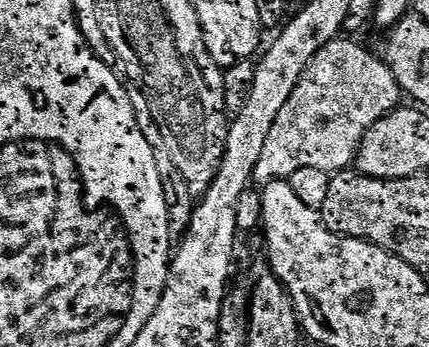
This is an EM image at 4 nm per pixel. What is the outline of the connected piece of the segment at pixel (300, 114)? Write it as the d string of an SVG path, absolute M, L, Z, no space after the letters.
M344 38L333 39L331 42L325 44L317 54L315 54L310 65L308 65L305 73L303 73L301 79L299 80L296 88L293 90L293 94L290 98L288 98L288 102L285 102L284 107L278 113L278 117L274 120L274 124L272 124L272 128L270 129L270 134L268 134L266 138L266 144L264 144L262 149L260 160L258 160L258 164L256 164L253 170L253 183L263 188L274 179L289 178L293 175L293 173L301 169L316 168L329 174L335 174L335 172L344 169L347 165L350 166L353 163L356 149L352 147L352 140L344 138L344 134L342 134L342 130L346 130L346 134L348 134L350 120L352 120L350 116L360 114L360 110L364 108L366 118L368 118L368 114L370 114L370 116L374 116L377 120L379 120L382 115L389 114L397 108L399 102L401 101L401 99L399 99L400 96L402 97L402 89L399 87L397 78L395 78L393 72L390 70L390 67L385 61L382 61L379 57L378 59L374 58L362 45L358 44L354 40L344 40Z

